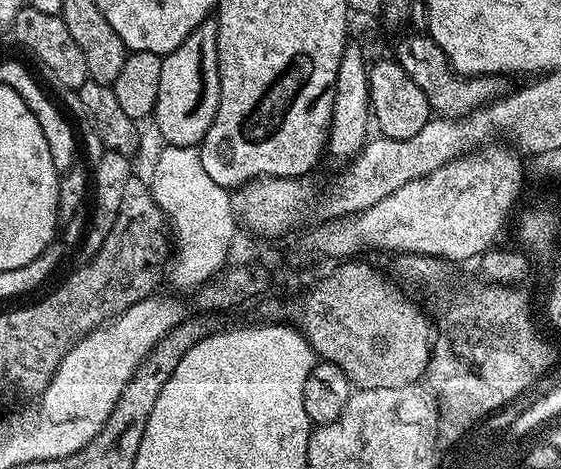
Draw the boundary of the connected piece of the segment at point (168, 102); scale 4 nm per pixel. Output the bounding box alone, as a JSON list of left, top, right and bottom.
[154,18,220,148]

